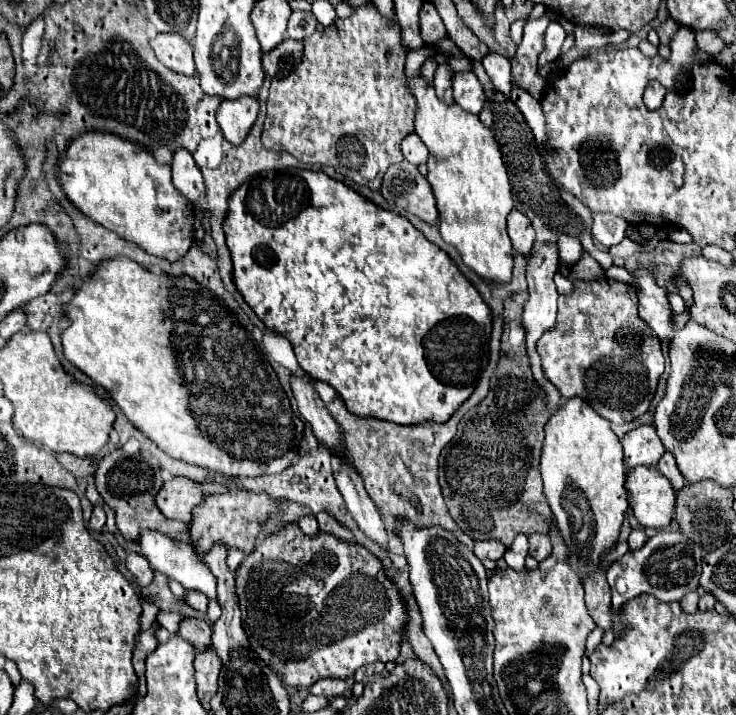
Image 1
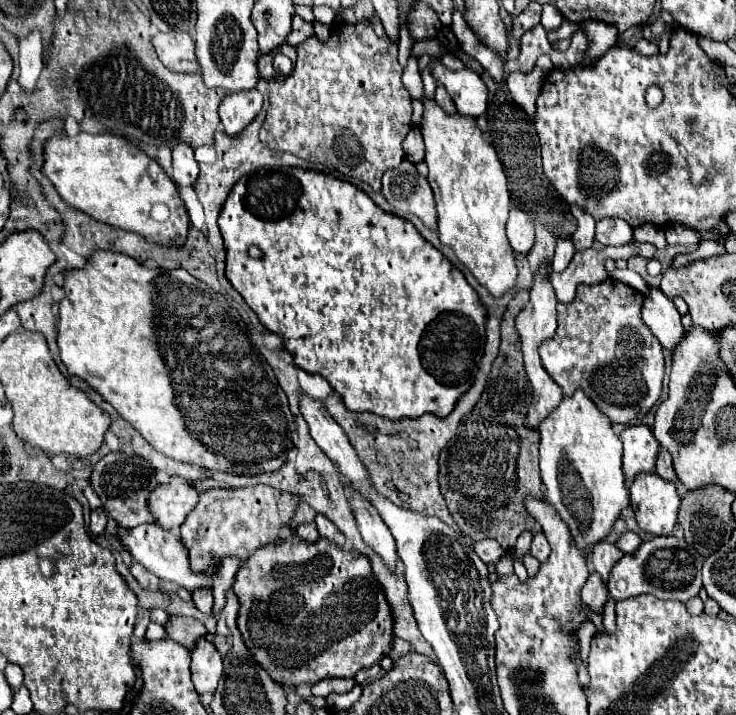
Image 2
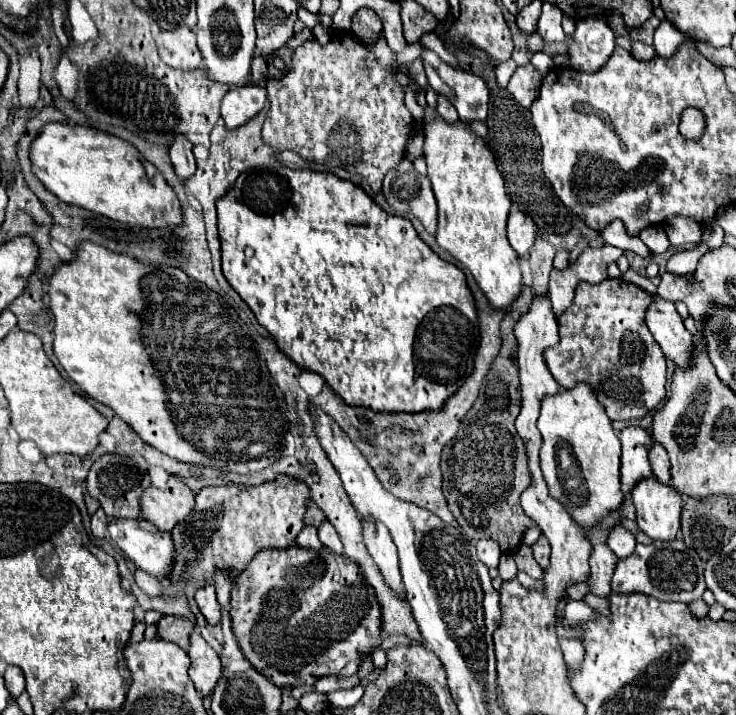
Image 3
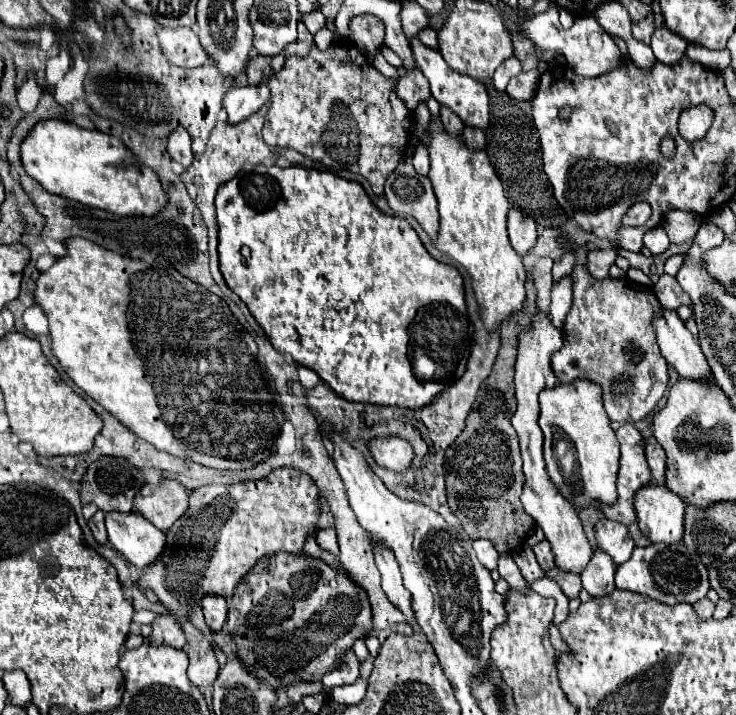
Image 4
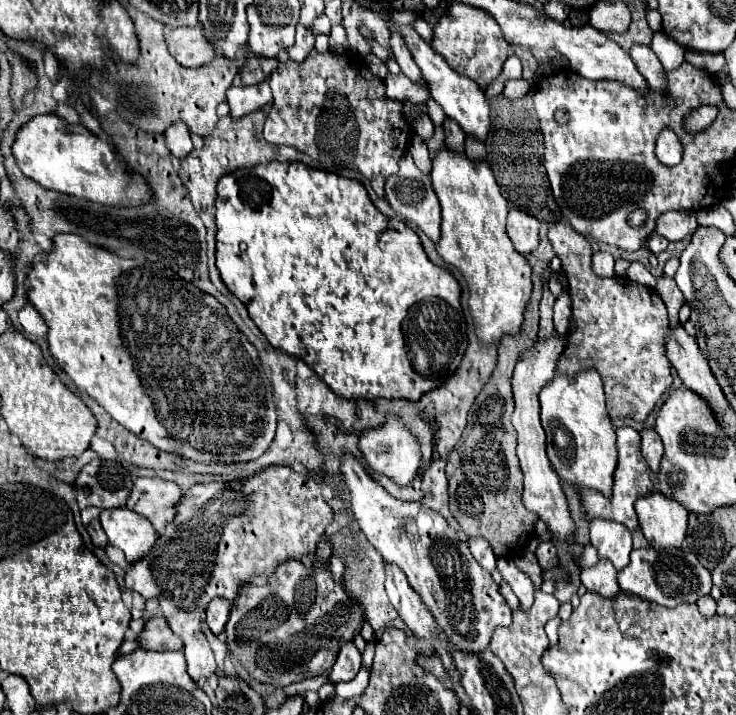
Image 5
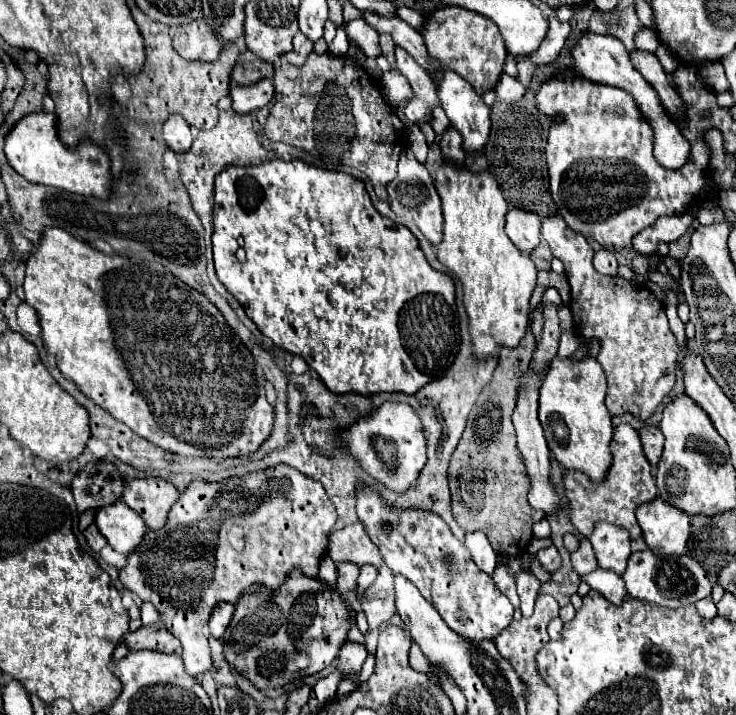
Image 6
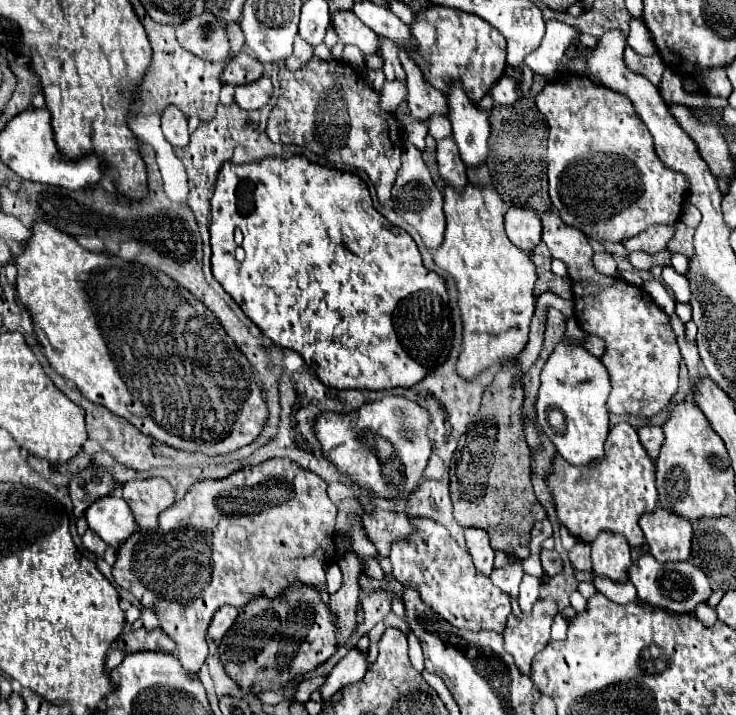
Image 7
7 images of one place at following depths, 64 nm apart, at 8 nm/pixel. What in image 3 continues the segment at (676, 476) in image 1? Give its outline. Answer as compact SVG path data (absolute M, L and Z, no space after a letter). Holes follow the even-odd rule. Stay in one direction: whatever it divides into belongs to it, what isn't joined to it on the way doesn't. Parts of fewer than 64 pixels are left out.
M652 444L650 448L650 466L654 472L654 478L662 484L670 484L670 462L668 462L668 454L660 444Z

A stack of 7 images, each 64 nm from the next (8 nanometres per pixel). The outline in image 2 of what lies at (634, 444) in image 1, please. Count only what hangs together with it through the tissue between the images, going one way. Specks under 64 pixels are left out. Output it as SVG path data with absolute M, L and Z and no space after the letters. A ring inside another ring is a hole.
M626 426L620 434L624 444L624 476L626 484L640 472L654 472L654 460L658 454L658 440L648 426Z

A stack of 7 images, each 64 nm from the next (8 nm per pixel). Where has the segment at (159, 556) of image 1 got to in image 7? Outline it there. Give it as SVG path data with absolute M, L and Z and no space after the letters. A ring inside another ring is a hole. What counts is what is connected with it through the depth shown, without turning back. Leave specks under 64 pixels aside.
M104 496L104 500L96 500L88 512L84 512L88 520L88 528L96 532L106 544L118 548L134 530L136 522L134 516L120 496Z

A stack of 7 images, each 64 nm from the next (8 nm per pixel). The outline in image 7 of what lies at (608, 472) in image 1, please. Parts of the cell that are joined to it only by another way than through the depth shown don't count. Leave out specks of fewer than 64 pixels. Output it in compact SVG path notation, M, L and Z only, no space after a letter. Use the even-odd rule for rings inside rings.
M568 320L566 332L554 352L550 354L546 366L540 374L540 388L536 400L538 426L552 440L556 452L566 458L570 464L590 464L594 458L604 456L604 442L608 436L608 410L606 400L610 394L610 378L608 370L590 354L584 346L588 340L588 332L580 328L580 322Z

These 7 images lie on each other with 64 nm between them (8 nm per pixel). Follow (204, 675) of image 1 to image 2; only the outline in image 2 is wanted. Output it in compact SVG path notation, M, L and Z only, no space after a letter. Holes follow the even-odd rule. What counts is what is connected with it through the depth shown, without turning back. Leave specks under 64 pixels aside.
M206 638L196 640L192 650L192 682L198 694L214 692L222 676L222 656Z

